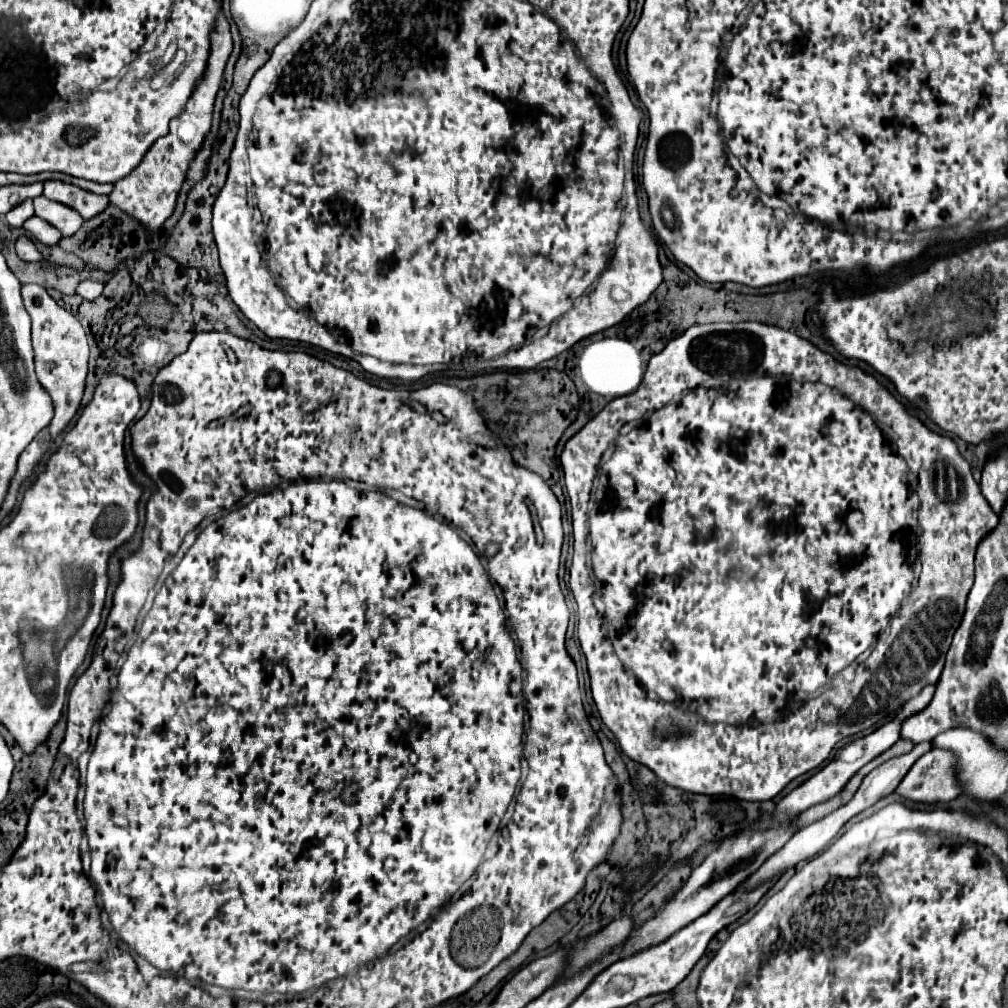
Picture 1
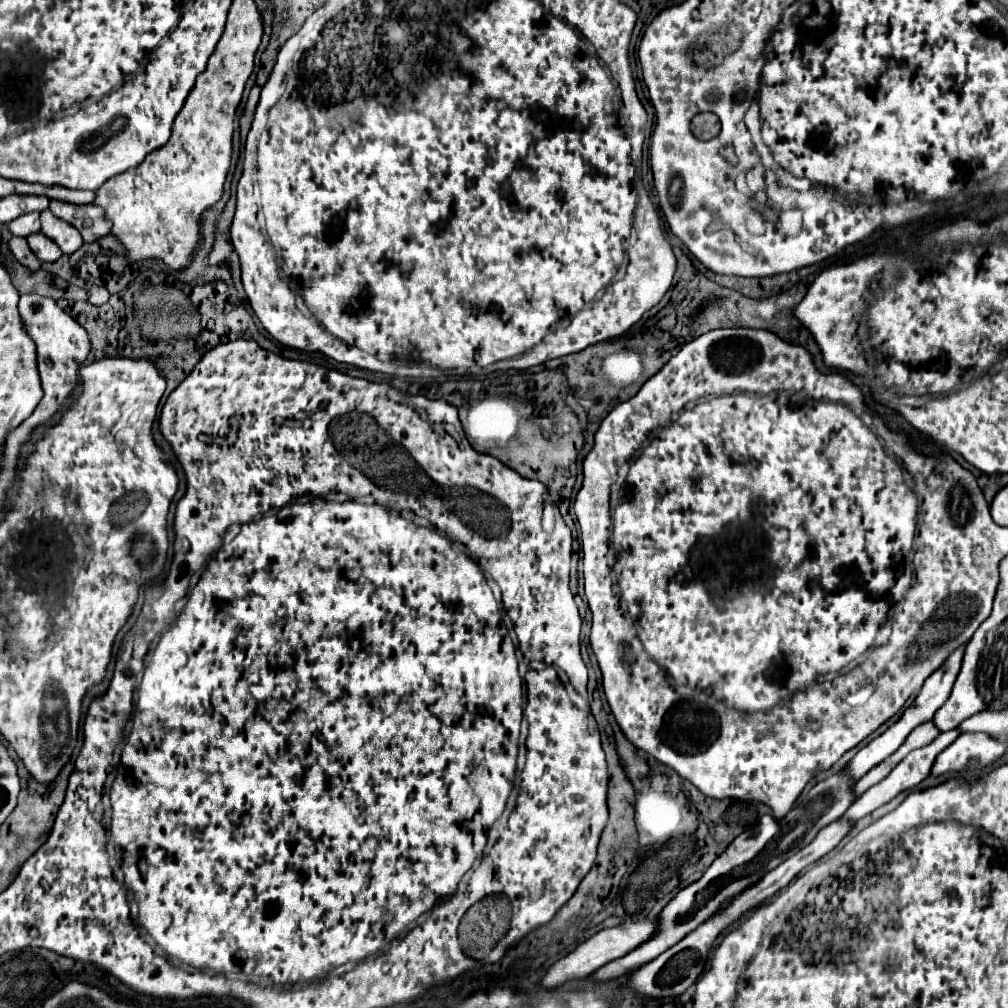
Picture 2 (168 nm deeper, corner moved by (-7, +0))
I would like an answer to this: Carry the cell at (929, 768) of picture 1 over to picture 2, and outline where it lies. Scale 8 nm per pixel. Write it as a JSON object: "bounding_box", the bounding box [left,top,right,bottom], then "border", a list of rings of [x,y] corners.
{"bounding_box":[931,732,1007,776],"border":[[[965,732],[961,734],[955,744],[945,748],[931,770],[931,776],[939,776],[945,772],[973,772],[983,770],[991,762],[1003,756],[1007,744],[993,740],[989,734],[983,732]]]}

